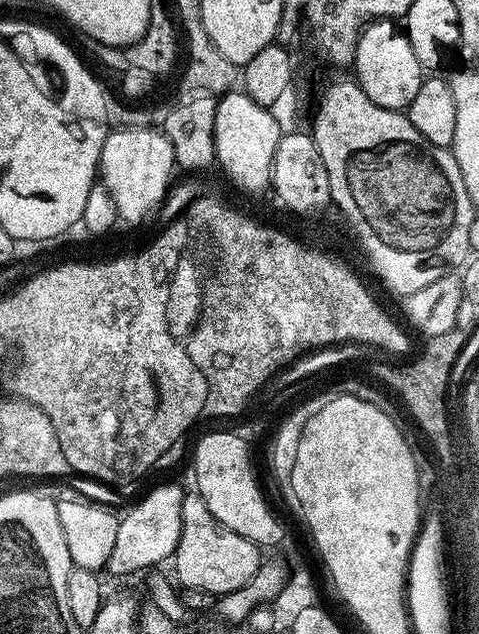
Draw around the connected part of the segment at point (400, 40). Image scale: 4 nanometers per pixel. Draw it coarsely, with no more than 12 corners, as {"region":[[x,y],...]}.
{"region":[[391,19],[362,27],[351,67],[375,105],[408,108],[423,68]]}

